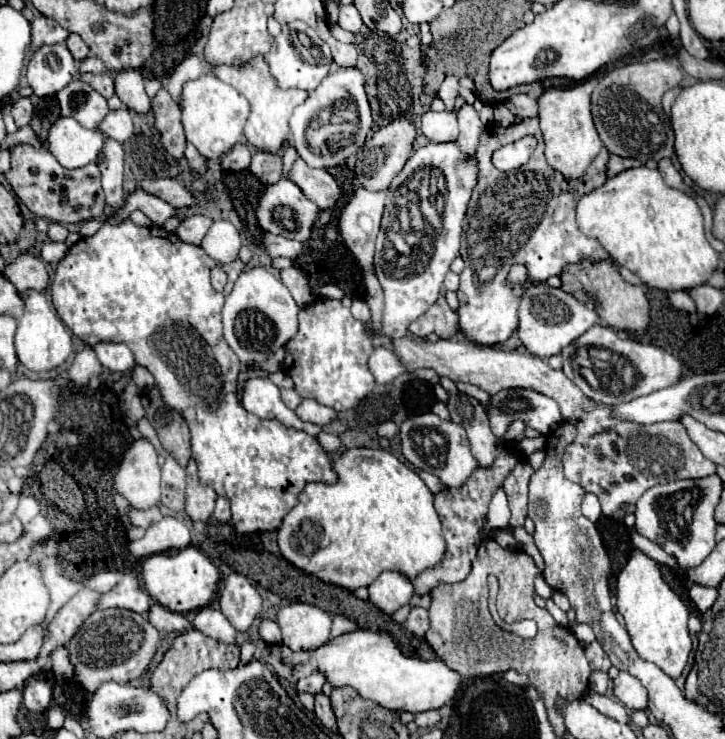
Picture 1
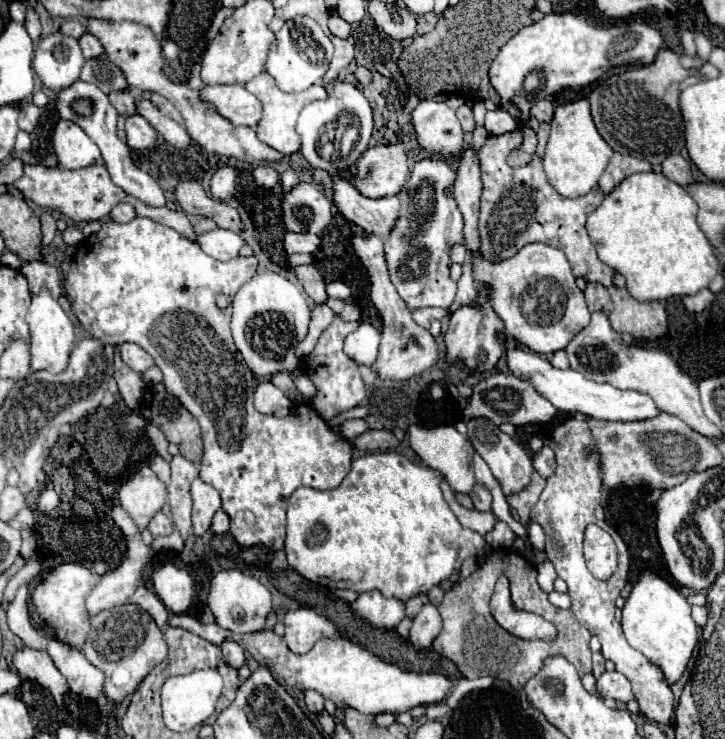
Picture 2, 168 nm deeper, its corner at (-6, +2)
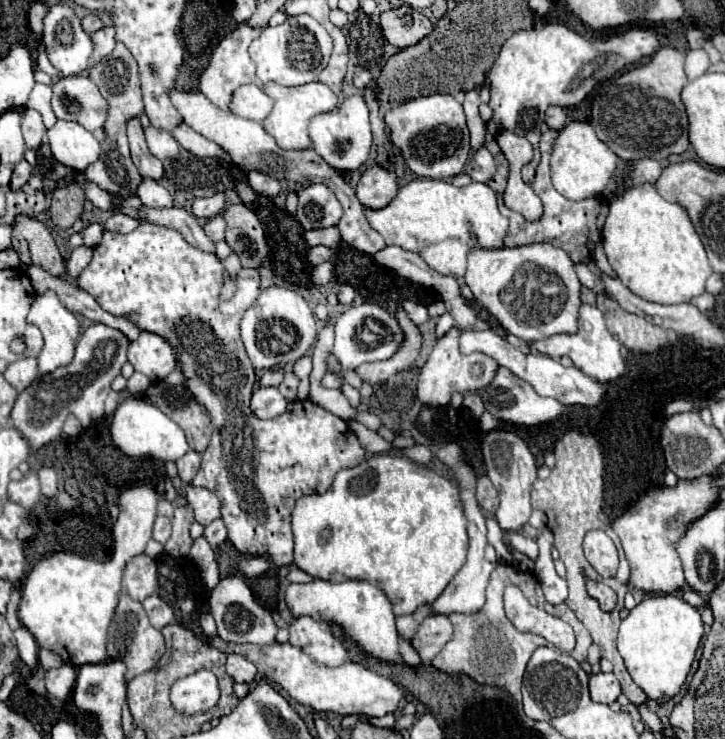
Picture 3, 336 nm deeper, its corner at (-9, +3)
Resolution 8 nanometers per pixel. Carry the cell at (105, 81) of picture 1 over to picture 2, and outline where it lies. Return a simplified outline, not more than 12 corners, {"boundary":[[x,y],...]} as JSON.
{"boundary":[[129,86],[111,92],[111,104],[125,116],[135,114],[135,100],[141,94]]}

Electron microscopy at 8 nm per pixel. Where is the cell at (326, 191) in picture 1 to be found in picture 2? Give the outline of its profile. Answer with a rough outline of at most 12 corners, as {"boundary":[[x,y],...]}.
{"boundary":[[333,176],[337,212],[379,238],[399,214],[397,196],[371,200]]}

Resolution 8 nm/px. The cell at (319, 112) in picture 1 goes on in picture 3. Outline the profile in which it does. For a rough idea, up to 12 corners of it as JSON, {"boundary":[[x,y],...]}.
{"boundary":[[362,95],[310,123],[312,149],[334,169],[364,165],[372,145]]}

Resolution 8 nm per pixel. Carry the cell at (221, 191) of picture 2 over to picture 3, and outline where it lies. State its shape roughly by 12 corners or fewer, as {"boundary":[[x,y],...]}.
{"boundary":[[224,193],[196,199],[192,213],[212,219],[222,211]]}

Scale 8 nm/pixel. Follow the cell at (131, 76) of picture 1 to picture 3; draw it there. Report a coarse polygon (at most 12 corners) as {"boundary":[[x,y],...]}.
{"boundary":[[186,123],[172,131],[186,151],[196,157],[224,157],[218,143]]}

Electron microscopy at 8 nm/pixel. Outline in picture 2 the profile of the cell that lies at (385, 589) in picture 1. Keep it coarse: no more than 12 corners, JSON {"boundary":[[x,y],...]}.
{"boundary":[[361,592],[351,608],[375,628],[395,628],[405,602]]}

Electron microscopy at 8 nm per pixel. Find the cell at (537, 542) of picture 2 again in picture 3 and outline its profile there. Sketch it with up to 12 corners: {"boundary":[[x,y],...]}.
{"boundary":[[552,533],[538,537],[540,555],[536,575],[550,603],[564,603],[566,581],[554,569],[550,557]]}

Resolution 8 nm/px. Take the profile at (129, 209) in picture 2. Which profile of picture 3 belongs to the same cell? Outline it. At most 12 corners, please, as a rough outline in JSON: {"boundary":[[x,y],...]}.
{"boundary":[[114,213],[106,223],[106,231],[130,233],[138,227],[138,221]]}

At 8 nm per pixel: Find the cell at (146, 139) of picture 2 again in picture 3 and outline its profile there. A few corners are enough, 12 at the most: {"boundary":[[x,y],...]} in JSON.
{"boundary":[[148,127],[146,143],[160,161],[176,161],[180,143],[172,133]]}

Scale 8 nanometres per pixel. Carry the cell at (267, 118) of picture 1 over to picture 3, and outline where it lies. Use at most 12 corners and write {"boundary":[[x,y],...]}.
{"boundary":[[266,83],[262,125],[282,149],[308,149],[310,119],[334,111],[324,83]]}

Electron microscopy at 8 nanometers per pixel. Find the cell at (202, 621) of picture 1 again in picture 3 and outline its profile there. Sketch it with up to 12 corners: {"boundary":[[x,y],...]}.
{"boundary":[[230,653],[226,673],[236,683],[256,681],[256,667]]}

